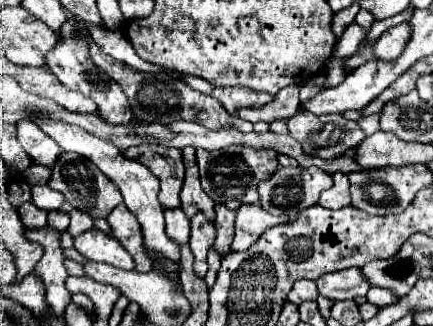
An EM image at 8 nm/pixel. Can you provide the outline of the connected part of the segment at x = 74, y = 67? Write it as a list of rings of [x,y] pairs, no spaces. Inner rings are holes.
[[[67,19],[65,25],[61,27],[61,41],[59,45],[47,53],[47,69],[51,69],[59,81],[73,89],[73,91],[81,91],[85,97],[93,99],[99,107],[99,117],[101,119],[107,119],[109,123],[113,125],[123,125],[123,123],[129,123],[133,119],[133,111],[129,107],[129,101],[127,101],[127,95],[123,93],[121,85],[115,83],[103,69],[99,69],[91,57],[89,57],[89,47],[87,47],[87,41],[83,39],[75,39],[75,19]]]

